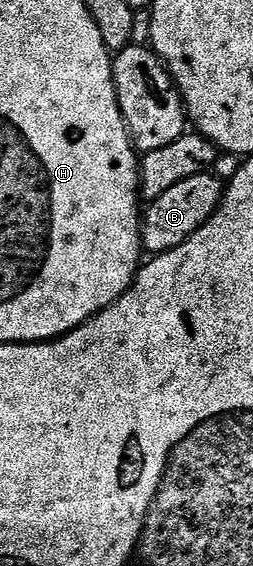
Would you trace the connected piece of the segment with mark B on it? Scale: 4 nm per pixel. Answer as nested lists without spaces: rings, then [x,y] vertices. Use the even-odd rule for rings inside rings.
[[[201,172],[184,182],[176,182],[172,190],[160,194],[160,198],[149,201],[147,210],[142,216],[142,247],[147,253],[157,254],[179,248],[200,226],[212,218],[224,197],[224,184],[210,172]]]

